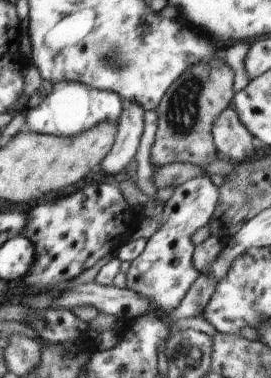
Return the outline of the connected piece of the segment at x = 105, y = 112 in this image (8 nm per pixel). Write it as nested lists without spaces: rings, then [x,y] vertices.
[[[62,81],[53,84],[51,93],[42,98],[35,109],[28,109],[24,129],[55,137],[73,137],[73,135],[89,131],[91,127],[103,121],[117,123],[121,117],[121,111],[123,111],[123,102],[117,93],[95,88],[89,84]]]

